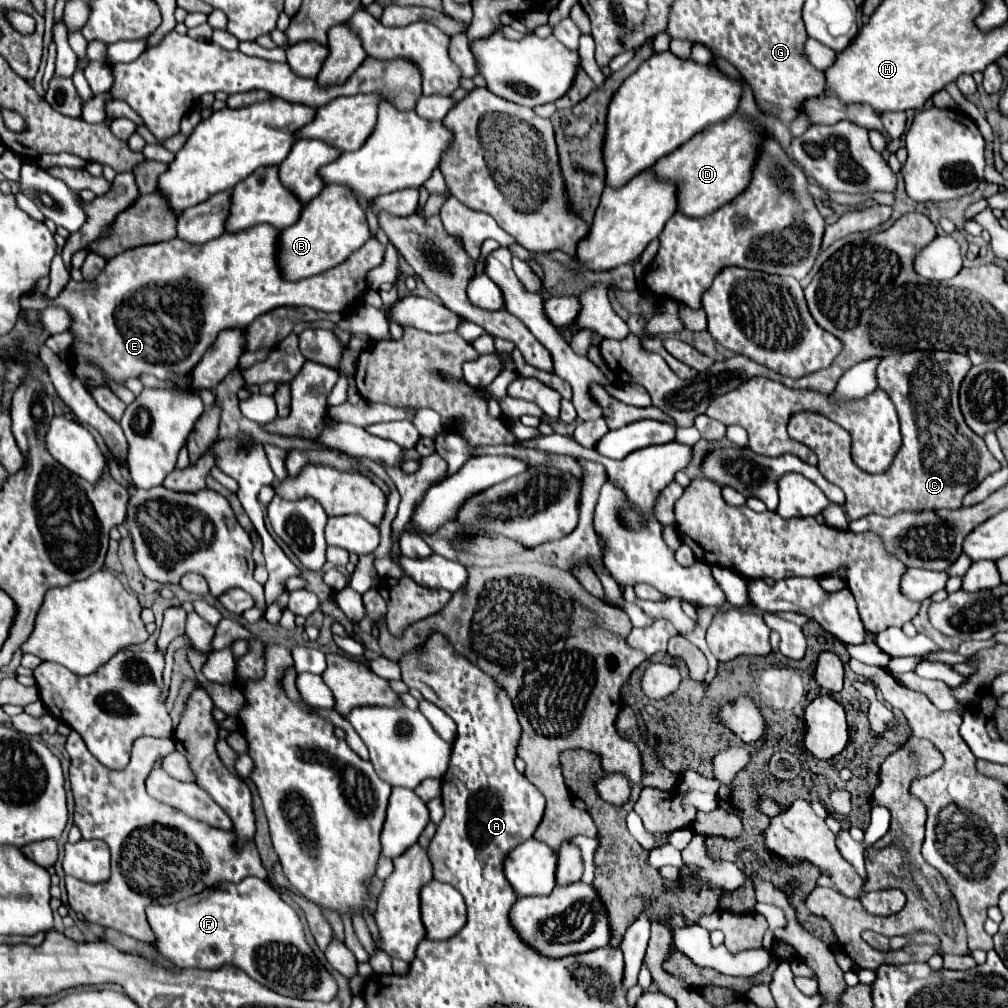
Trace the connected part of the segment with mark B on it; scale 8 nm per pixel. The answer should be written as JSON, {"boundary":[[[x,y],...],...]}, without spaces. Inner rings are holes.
{"boundary":[[[329,184],[321,190],[317,198],[313,198],[307,206],[303,206],[301,218],[279,234],[277,264],[281,276],[285,280],[295,282],[321,274],[345,262],[367,240],[369,240],[369,226],[367,226],[363,206],[347,188]]]}

